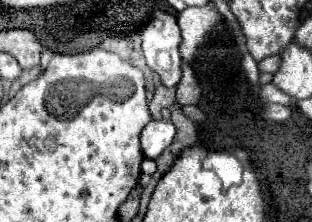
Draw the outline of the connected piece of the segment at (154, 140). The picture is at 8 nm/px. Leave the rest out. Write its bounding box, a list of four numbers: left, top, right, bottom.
[142,120,176,158]

